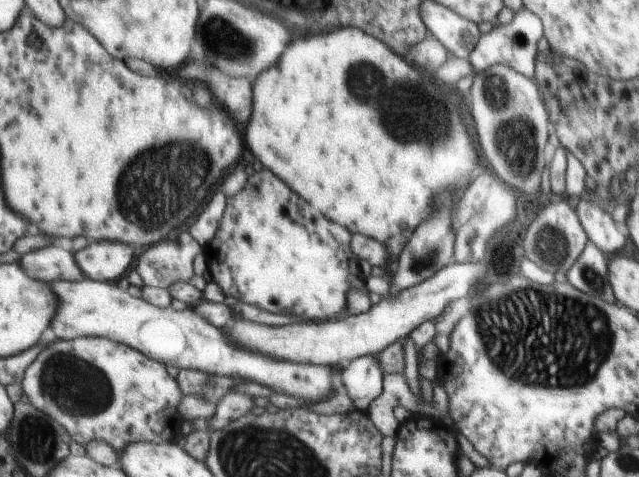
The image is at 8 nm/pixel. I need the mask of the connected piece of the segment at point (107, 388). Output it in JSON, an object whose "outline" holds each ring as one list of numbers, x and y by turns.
{"outline":[[82,336,71,340,56,338,51,344,44,346,38,357,26,368,21,386,23,387,23,392,28,396,29,402,36,409,39,409,48,417,52,417,54,421,57,421,70,434,72,441,78,442,83,446,92,440,102,440,109,443,117,451,118,455,120,455,121,451,125,450,128,445,138,442,157,444,173,442,175,433,180,430,182,420,177,413,177,407,182,400,182,395,177,381,172,377,168,377,166,366,153,358,147,358,146,354,143,354,141,351,100,336]]}

